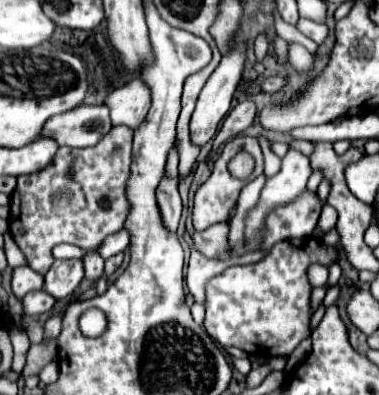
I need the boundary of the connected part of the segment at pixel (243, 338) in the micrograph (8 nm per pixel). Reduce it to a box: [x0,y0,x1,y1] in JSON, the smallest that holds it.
[206,237,338,359]

